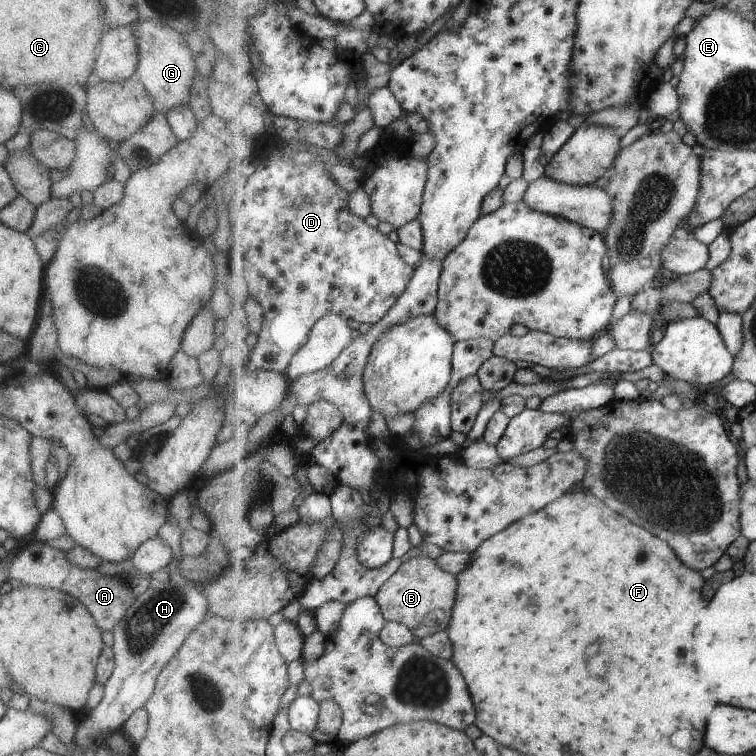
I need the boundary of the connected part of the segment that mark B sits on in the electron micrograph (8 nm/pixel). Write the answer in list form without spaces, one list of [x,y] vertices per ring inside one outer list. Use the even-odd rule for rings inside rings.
[[[413,556],[401,565],[374,597],[384,609],[388,622],[405,624],[422,640],[436,632],[448,630],[449,624],[452,623],[458,588],[458,575],[445,572],[437,559],[431,556]]]

